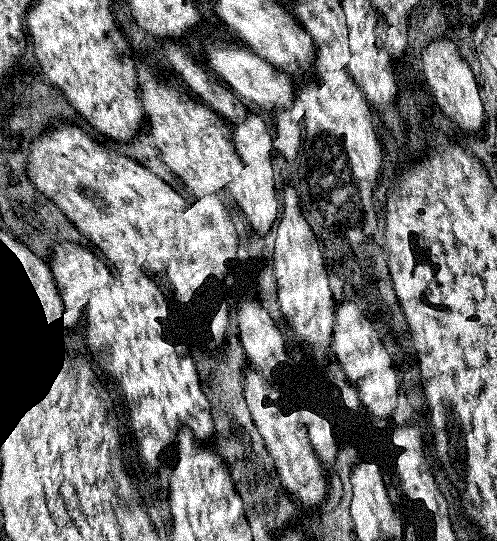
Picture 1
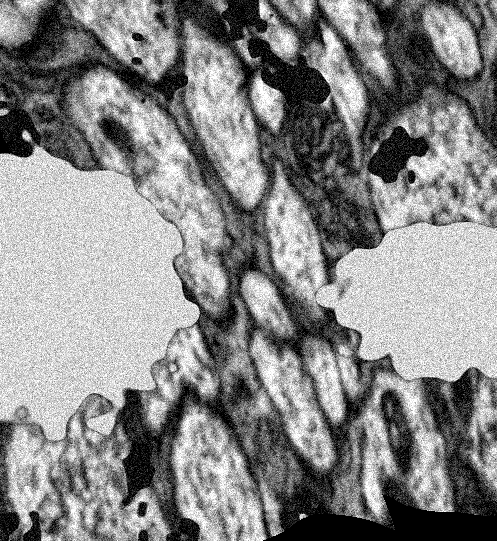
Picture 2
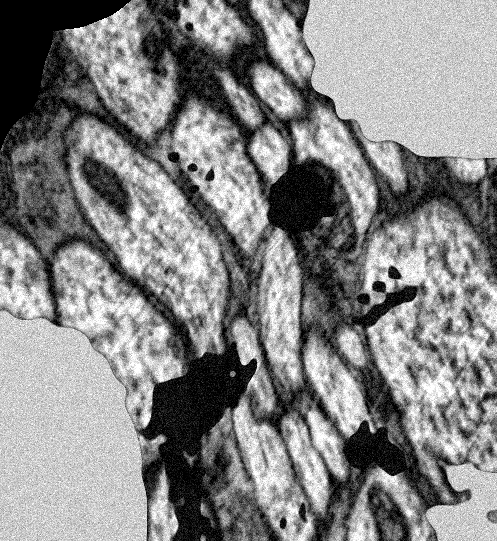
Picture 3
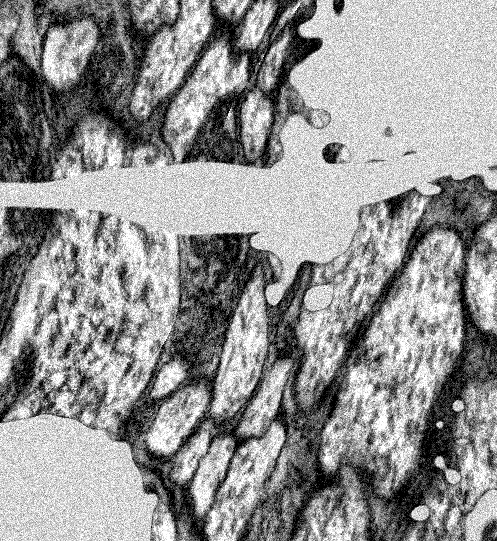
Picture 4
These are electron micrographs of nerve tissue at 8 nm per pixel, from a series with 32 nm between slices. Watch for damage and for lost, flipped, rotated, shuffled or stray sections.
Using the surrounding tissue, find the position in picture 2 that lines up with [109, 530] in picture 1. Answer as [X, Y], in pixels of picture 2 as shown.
[111, 496]

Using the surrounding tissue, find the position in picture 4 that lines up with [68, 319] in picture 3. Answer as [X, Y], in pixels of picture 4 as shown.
[452, 304]

